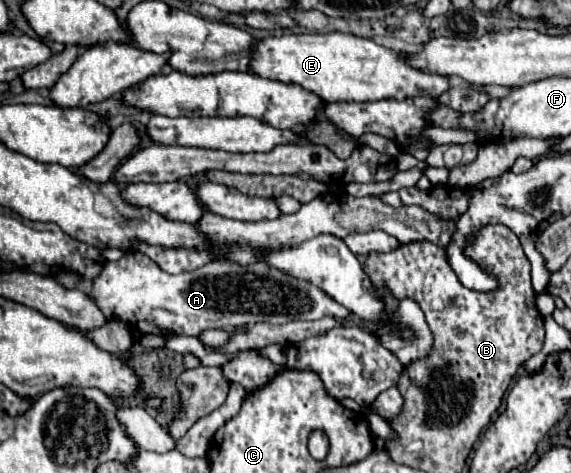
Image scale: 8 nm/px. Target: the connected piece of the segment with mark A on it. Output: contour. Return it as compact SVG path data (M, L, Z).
M125 251L119 261L105 263L93 279L89 293L107 321L121 319L127 323L147 321L173 335L197 337L205 329L235 329L249 323L289 323L295 319L345 319L349 311L309 281L287 275L265 261L239 265L229 259L211 261L197 271L171 275L161 271L141 251Z

